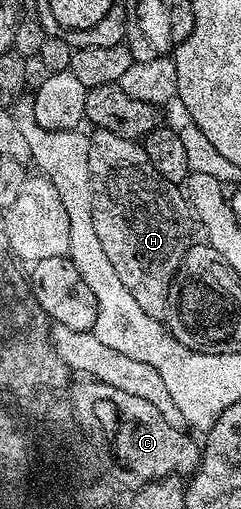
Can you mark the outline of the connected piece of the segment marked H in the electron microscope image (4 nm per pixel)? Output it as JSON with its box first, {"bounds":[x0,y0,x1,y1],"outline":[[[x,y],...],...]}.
{"bounds":[87,129,191,318],"outline":[[[93,129],[88,138],[87,171],[91,175],[95,235],[99,235],[111,267],[139,307],[147,315],[162,318],[170,293],[167,281],[176,275],[191,244],[191,208],[186,194],[151,167],[144,144],[102,129]]]}

